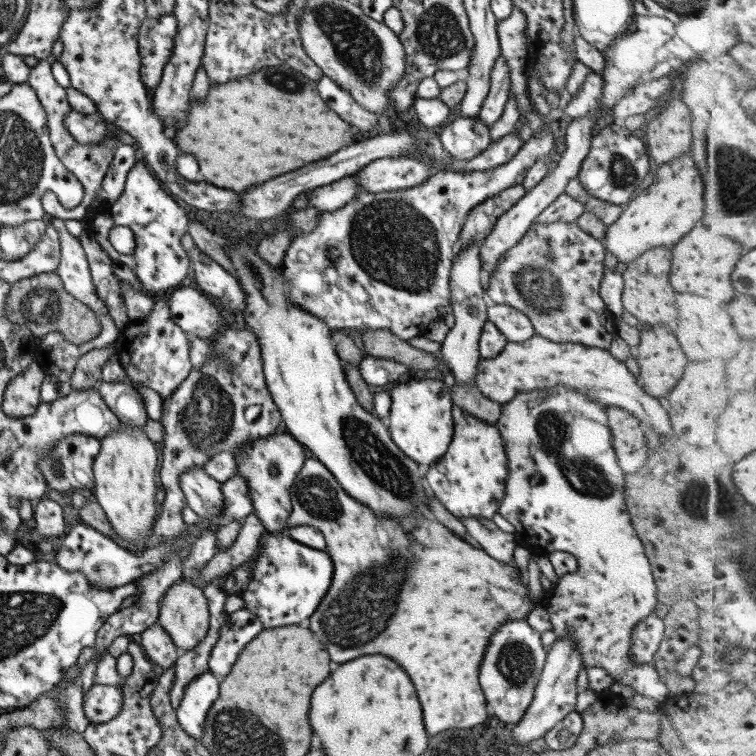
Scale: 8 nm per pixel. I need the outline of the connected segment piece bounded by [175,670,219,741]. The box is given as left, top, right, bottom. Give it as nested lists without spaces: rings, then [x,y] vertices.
[[[209,670],[187,682],[175,709],[177,723],[187,737],[200,741],[207,712],[217,698],[218,686],[219,683]]]

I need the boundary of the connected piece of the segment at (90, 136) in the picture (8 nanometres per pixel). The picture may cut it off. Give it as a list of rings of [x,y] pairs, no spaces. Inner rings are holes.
[[[69,109],[63,115],[63,128],[71,134],[71,138],[85,146],[97,146],[105,137],[105,121],[98,113],[81,114]]]

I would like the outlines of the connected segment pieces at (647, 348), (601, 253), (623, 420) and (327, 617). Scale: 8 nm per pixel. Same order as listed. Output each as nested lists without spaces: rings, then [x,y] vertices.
[[[657,324],[657,326],[640,326],[639,342],[634,350],[634,358],[639,367],[638,385],[653,398],[664,401],[665,396],[675,386],[675,382],[683,375],[688,362],[681,350],[673,327]]]
[[[555,221],[529,225],[522,238],[496,261],[494,270],[486,278],[484,295],[489,303],[511,306],[529,318],[535,335],[551,342],[573,342],[591,348],[608,350],[616,336],[615,317],[611,315],[598,296],[598,286],[604,272],[605,251],[602,244],[580,230],[576,223]]]
[[[605,407],[611,433],[614,439],[611,446],[615,460],[625,473],[634,473],[645,464],[648,458],[643,426],[639,419],[617,407]]]
[[[306,458],[294,478],[293,484],[289,489],[289,498],[291,500],[291,513],[285,523],[285,530],[289,527],[297,525],[314,526],[323,535],[325,540],[325,552],[328,554],[331,564],[333,564],[333,575],[331,575],[331,583],[323,595],[323,599],[319,601],[319,605],[315,607],[315,611],[309,617],[309,630],[319,638],[319,642],[325,646],[329,660],[335,664],[343,664],[347,660],[353,660],[357,656],[365,656],[365,654],[381,654],[391,658],[393,662],[397,662],[405,674],[409,676],[415,692],[417,692],[417,700],[421,704],[423,710],[423,724],[427,734],[439,734],[439,730],[447,730],[447,726],[459,726],[459,728],[471,728],[477,726],[479,722],[485,720],[487,712],[485,712],[485,698],[479,690],[477,684],[477,670],[479,670],[479,662],[481,662],[481,654],[483,648],[487,644],[487,638],[491,634],[491,630],[495,626],[499,626],[503,622],[503,614],[505,614],[505,621],[507,619],[525,619],[527,613],[535,607],[541,605],[541,602],[533,602],[528,597],[527,581],[523,578],[519,579],[517,576],[517,568],[515,562],[513,564],[501,564],[499,560],[491,558],[487,552],[483,552],[479,546],[473,548],[471,543],[457,538],[455,534],[451,534],[451,530],[447,530],[446,526],[441,526],[439,522],[431,514],[427,514],[427,506],[419,506],[419,515],[415,515],[415,530],[403,530],[401,526],[395,526],[395,520],[381,519],[378,515],[371,513],[367,506],[359,504],[357,500],[353,500],[339,483],[333,478],[331,472],[319,462],[319,460]]]

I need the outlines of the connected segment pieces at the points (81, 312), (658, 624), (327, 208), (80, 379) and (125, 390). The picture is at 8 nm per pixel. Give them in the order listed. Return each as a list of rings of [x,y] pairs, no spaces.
[[[53,271],[13,282],[5,300],[4,312],[9,321],[24,326],[34,337],[61,333],[67,341],[75,345],[90,341],[101,329],[97,316],[89,307],[66,292],[59,276]]]
[[[649,614],[631,628],[631,663],[652,663],[653,655],[661,642],[664,632],[662,619]]]
[[[349,175],[320,187],[305,191],[307,205],[313,205],[321,212],[331,212],[343,206],[345,202],[357,196],[361,191],[361,185],[353,175]]]
[[[111,343],[103,348],[91,349],[79,355],[72,370],[69,386],[72,389],[89,389],[95,382],[100,381],[102,367],[110,354],[115,353],[114,348],[114,343]]]
[[[100,382],[97,392],[107,408],[127,426],[143,427],[147,413],[139,391],[125,382]]]

